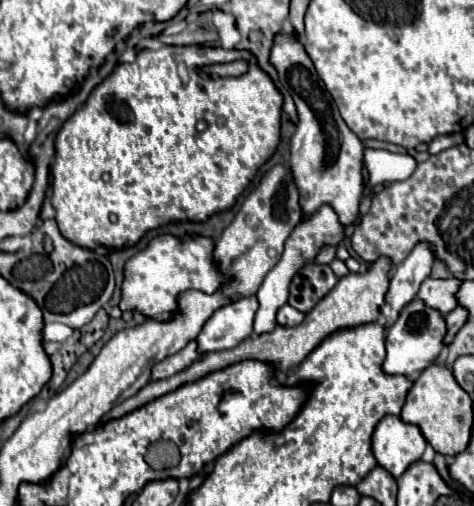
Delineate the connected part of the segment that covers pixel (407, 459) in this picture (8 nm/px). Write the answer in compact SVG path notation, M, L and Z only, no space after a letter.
M395 415L383 417L371 435L371 453L379 467L393 479L421 459L427 443L415 425L403 423Z

